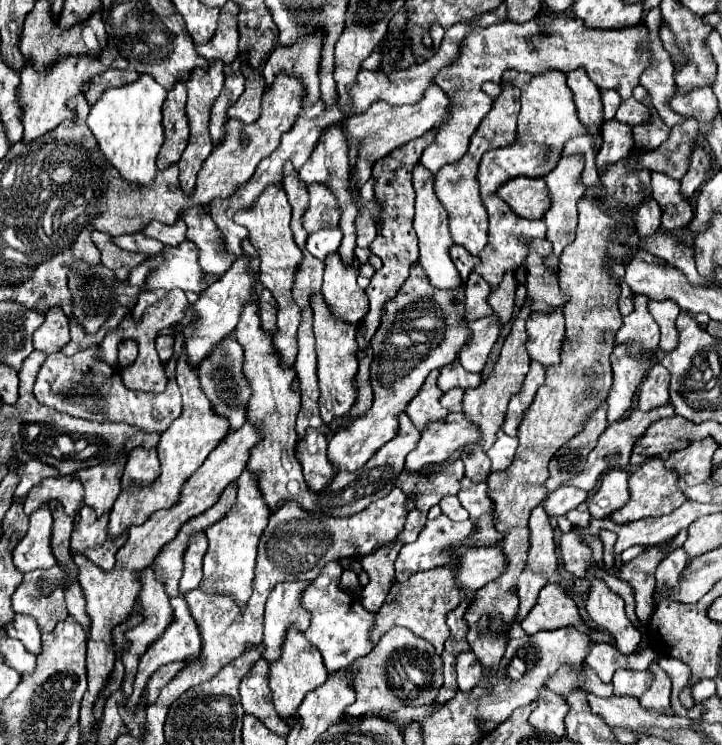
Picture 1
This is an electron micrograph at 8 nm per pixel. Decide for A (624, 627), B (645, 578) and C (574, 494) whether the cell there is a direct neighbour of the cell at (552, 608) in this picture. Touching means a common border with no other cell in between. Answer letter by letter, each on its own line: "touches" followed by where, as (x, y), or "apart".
A: touches (606, 632)
B: apart
C: apart

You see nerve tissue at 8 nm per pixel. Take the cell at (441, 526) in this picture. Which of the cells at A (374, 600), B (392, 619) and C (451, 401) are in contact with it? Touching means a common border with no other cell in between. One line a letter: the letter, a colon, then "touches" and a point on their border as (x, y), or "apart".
A: touches (395, 560)
B: touches (424, 570)
C: apart

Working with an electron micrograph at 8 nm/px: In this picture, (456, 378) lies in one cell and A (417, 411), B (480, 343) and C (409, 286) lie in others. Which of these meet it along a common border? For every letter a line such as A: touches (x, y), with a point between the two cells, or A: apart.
A: touches (437, 383)
B: touches (467, 370)
C: touches (446, 365)

